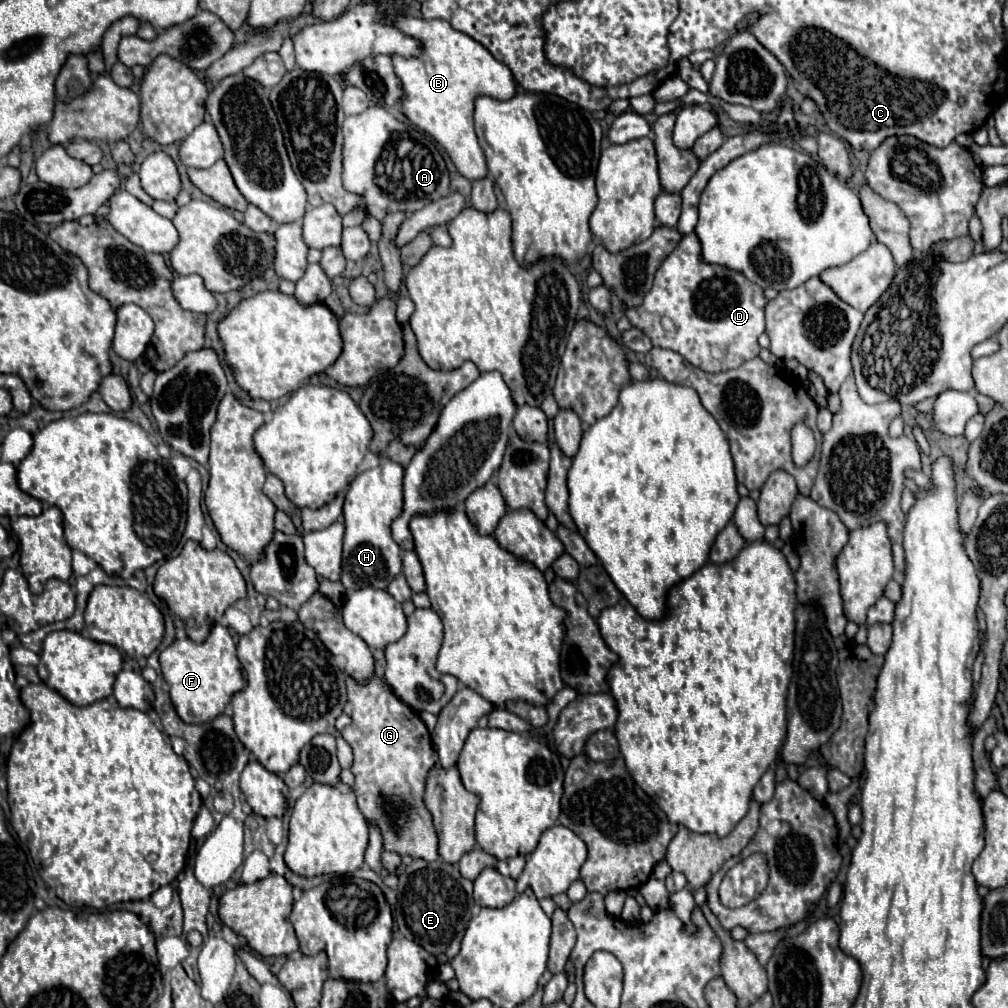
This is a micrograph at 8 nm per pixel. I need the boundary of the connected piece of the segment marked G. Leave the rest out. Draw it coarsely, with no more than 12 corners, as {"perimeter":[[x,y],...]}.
{"perimeter":[[348,678],[342,738],[384,850],[436,860],[426,724]]}

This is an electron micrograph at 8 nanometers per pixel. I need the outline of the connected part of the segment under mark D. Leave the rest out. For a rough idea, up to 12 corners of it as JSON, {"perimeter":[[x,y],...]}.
{"perimeter":[[692,232],[626,310],[704,372],[758,356],[762,288]]}

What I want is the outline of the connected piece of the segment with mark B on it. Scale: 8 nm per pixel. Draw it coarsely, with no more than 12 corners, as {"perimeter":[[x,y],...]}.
{"perimeter":[[394,16],[418,38],[392,56],[402,112],[464,178],[488,166],[476,96],[508,100],[510,68],[446,20]]}

